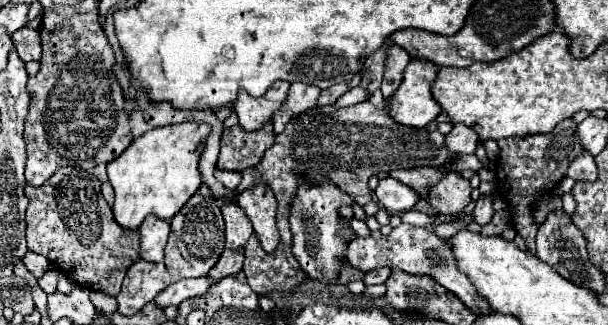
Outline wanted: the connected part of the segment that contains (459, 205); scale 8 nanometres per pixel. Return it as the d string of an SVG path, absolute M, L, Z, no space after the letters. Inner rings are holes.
M447 171L431 189L429 203L439 213L459 213L471 203L471 185L457 171Z

